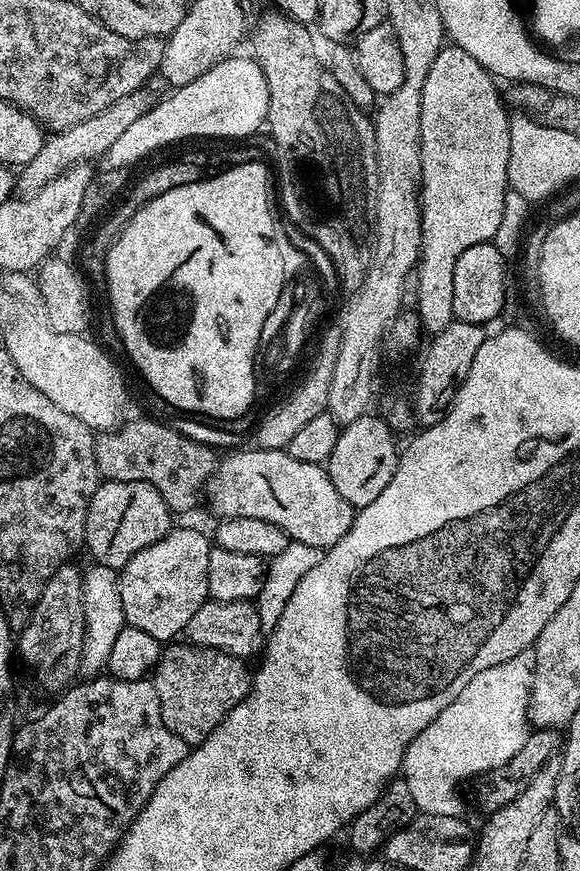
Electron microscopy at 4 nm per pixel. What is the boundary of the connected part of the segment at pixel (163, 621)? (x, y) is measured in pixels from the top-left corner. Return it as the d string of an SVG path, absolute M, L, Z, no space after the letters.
M173 527L158 542L146 546L146 550L138 550L124 568L119 569L120 589L122 590L122 610L125 621L138 630L146 630L150 638L161 642L172 642L183 633L184 628L194 618L198 606L209 599L208 567L213 545L196 528Z

